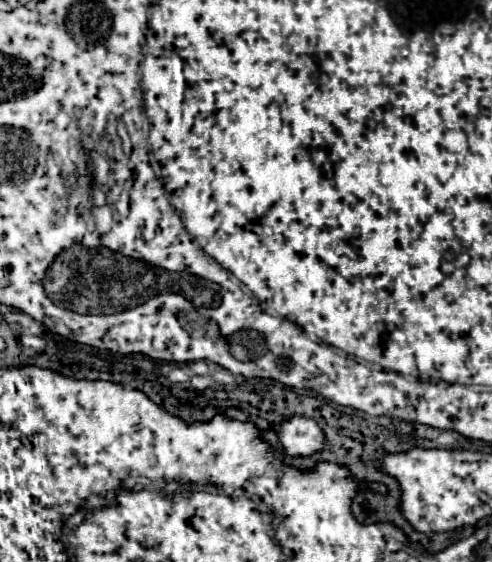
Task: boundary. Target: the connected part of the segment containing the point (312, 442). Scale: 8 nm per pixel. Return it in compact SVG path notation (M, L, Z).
M292 415L278 425L278 439L288 457L310 457L326 449L326 433L306 415Z

